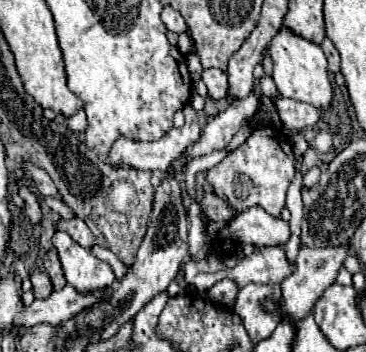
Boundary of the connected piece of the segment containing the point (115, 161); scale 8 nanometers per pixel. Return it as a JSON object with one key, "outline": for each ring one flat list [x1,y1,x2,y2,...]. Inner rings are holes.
{"outline":[[190,104,184,106,184,116,186,116,186,124,182,128,172,128,168,130,160,140,152,140,152,142,138,142,138,140,130,140,130,138,118,138,110,152,108,152,108,160,106,164,112,166,112,168,118,168,118,166,128,166,128,168,136,168,136,170,160,170,160,172,166,172,172,164,172,160,180,158,182,152,186,150,186,146,190,146,192,142,196,142,200,138,200,126,198,126,198,118,196,118,196,112,192,110]]}

